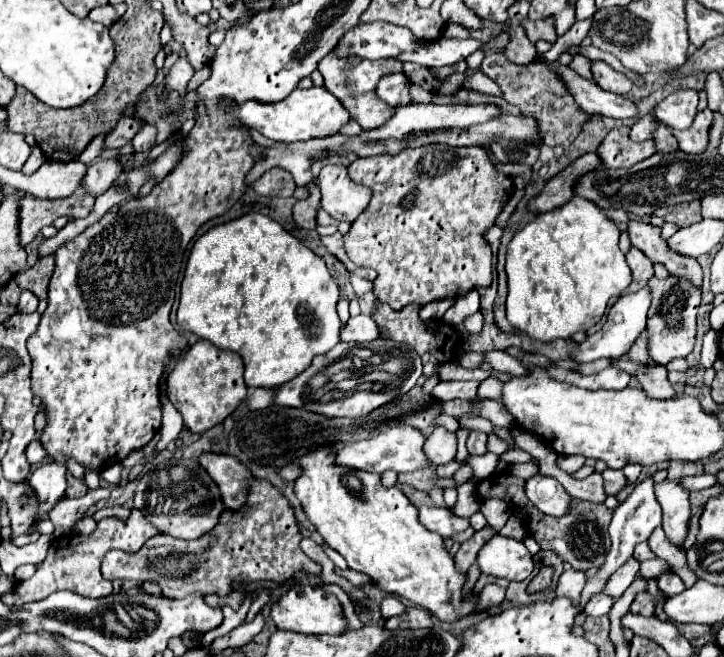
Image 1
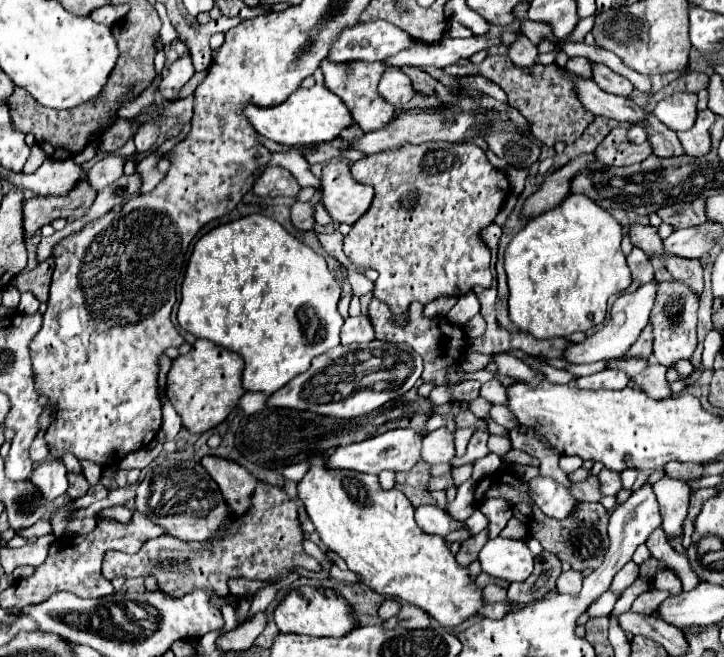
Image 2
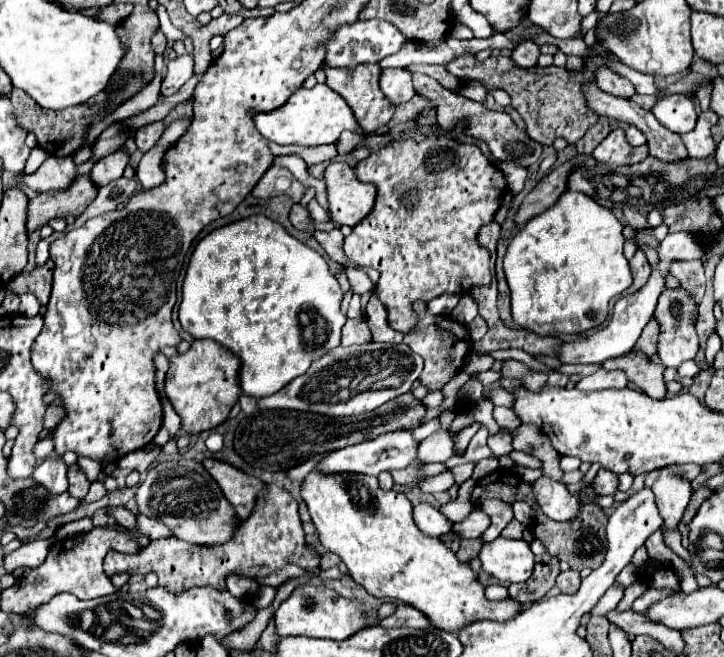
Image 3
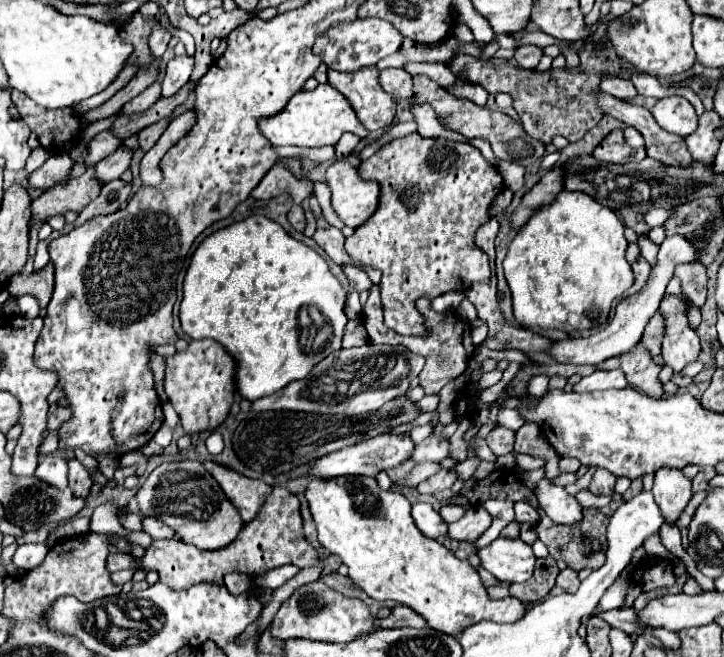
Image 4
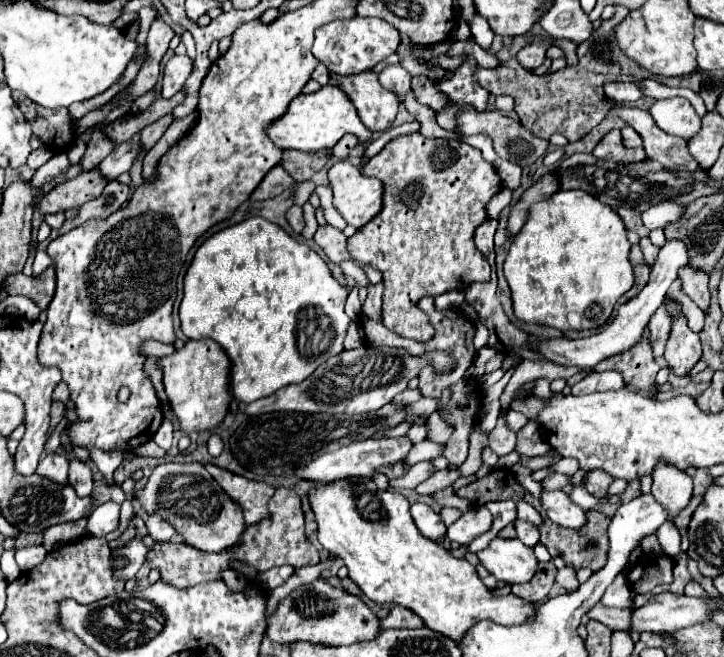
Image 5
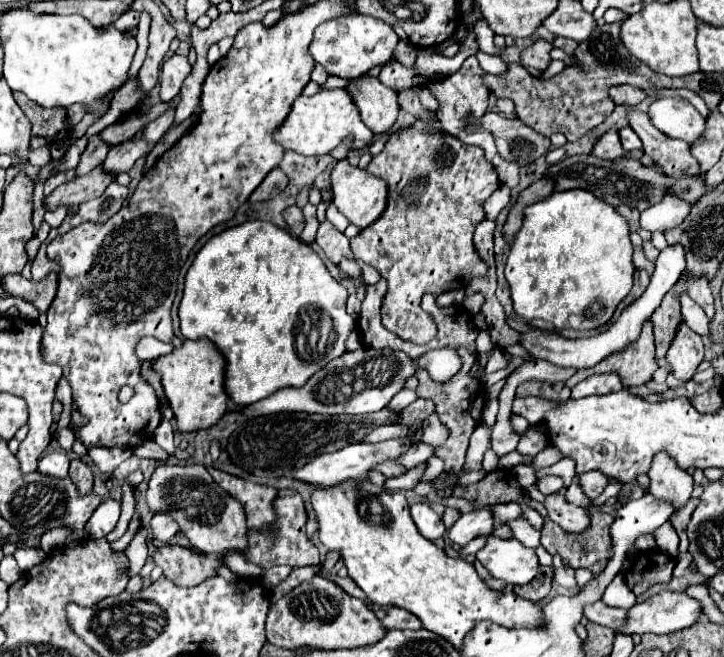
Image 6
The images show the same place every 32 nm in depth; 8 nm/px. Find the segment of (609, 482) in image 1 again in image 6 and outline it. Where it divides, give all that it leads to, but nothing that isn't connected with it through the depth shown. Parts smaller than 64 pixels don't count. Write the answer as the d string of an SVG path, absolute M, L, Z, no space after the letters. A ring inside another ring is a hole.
M584 472L580 476L580 486L590 498L598 498L604 492L604 488L608 486L608 482L610 478L606 478L602 472Z

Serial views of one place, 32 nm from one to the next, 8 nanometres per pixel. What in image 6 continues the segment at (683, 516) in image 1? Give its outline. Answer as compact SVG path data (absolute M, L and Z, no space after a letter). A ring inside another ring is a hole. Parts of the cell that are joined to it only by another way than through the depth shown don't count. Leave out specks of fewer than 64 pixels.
M660 452L652 468L648 472L650 476L650 494L658 500L664 500L674 506L674 510L680 510L692 496L692 476L678 468L676 462Z

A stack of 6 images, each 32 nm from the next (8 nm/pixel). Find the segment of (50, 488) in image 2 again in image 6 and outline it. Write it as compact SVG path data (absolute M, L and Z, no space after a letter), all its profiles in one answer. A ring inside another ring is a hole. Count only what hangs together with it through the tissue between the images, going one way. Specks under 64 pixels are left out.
M52 450L40 458L38 472L42 472L44 476L52 476L52 478L62 480L64 476L68 476L68 466L70 466L70 456L66 452Z

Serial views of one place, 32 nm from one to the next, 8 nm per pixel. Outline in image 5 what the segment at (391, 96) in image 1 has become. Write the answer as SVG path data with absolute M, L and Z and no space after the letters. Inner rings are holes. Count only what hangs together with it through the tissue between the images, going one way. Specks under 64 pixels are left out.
M388 66L380 74L380 84L388 88L388 92L394 92L398 98L406 96L412 92L412 76L402 68L402 66Z

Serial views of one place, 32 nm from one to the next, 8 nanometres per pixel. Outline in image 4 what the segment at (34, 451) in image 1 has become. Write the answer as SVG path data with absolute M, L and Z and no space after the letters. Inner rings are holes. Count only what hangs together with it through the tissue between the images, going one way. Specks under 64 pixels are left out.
M59 428L53 432L46 432L46 438L38 448L40 456L50 456L50 454L56 452L56 448L58 448L58 430Z

